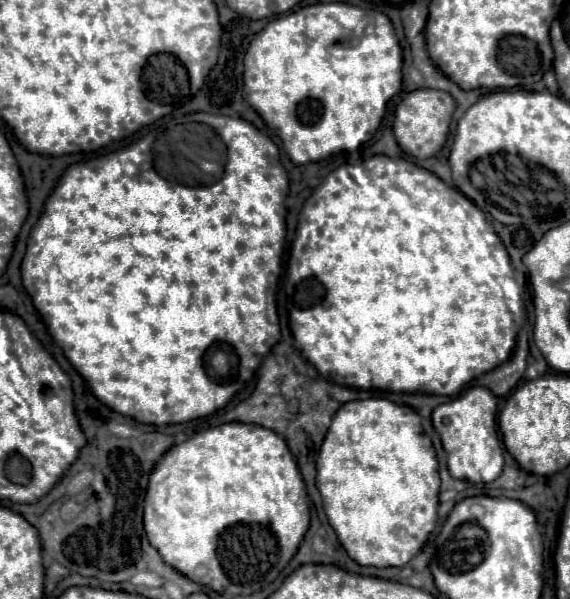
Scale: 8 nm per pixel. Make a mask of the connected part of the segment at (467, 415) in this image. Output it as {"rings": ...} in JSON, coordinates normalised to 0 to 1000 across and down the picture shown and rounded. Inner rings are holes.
{"rings":[[[830,644],[784,674],[767,678],[758,706],[784,755],[784,778],[795,798],[823,805],[865,805],[882,785],[882,751],[872,728],[872,664],[847,644]]]}

